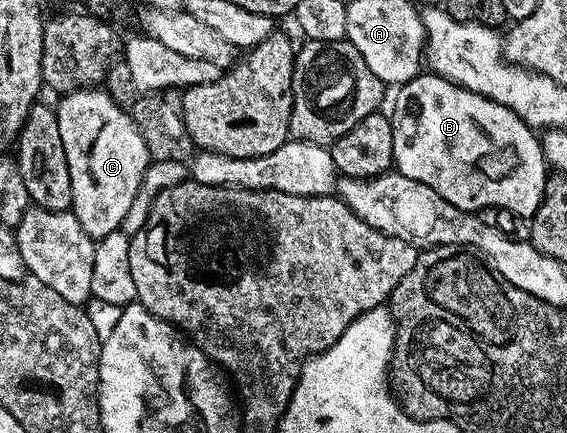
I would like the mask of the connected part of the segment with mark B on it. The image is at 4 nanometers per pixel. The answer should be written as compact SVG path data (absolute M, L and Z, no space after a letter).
M419 72L399 85L396 92L394 114L391 113L389 119L394 166L400 174L428 184L460 210L477 213L496 206L506 207L527 220L534 217L544 198L548 164L539 135L526 121L499 102L457 86L433 72Z

